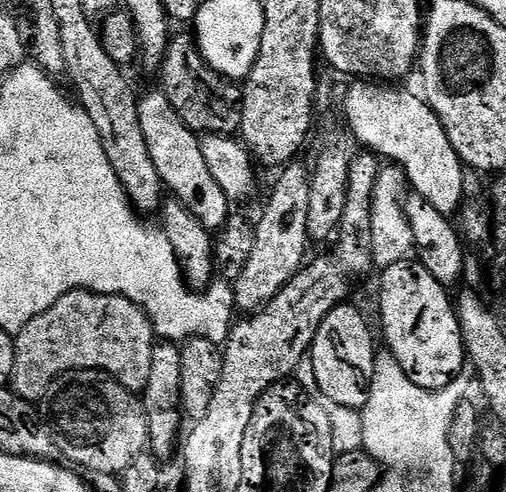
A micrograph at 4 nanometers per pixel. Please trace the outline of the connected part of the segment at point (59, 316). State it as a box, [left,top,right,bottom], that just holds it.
[27,290,158,380]

